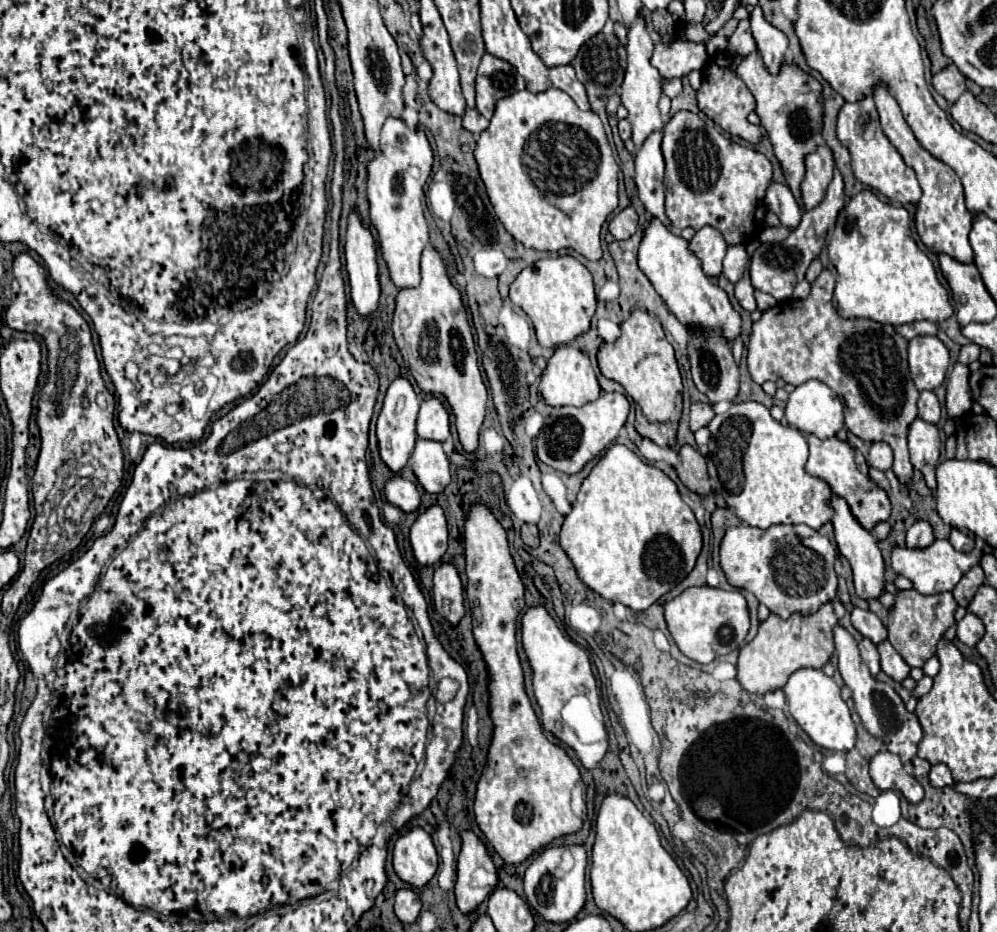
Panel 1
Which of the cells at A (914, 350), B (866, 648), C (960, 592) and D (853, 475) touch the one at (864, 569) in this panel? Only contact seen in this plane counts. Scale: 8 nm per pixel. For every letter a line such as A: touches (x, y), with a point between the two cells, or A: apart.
A: apart
B: apart
C: apart
D: touches (852, 510)

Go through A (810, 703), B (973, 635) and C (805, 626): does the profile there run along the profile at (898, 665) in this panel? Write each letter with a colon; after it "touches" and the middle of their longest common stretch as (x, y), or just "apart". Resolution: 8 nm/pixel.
A: apart
B: apart
C: apart

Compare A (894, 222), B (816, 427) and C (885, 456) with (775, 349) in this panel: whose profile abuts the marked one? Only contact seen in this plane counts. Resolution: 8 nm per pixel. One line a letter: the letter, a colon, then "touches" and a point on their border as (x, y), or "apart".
A: touches (854, 317)
B: touches (832, 390)
C: touches (890, 448)

